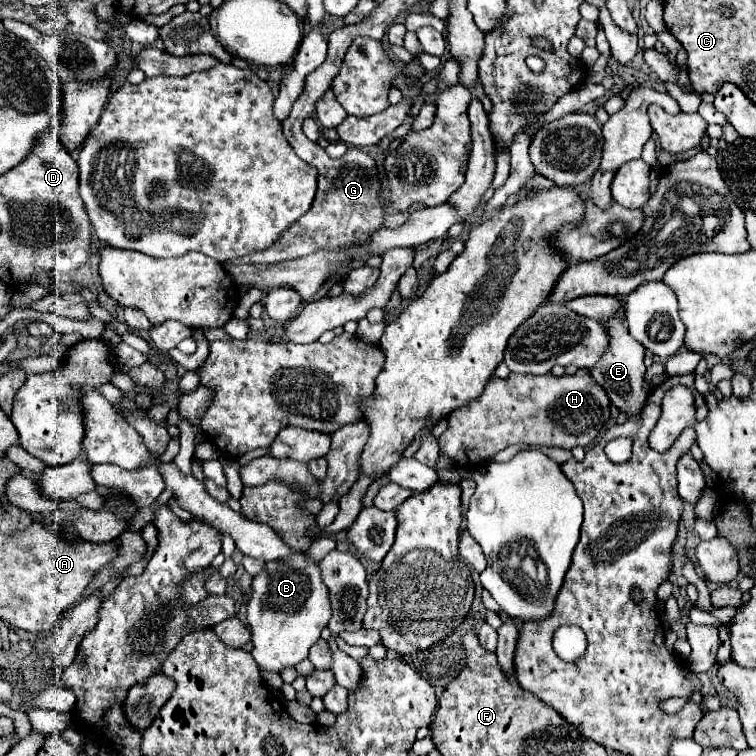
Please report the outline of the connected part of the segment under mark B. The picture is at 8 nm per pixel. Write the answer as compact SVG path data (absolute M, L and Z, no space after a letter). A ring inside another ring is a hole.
M305 554L267 562L265 572L253 578L253 594L247 602L247 624L251 628L253 660L261 670L281 672L305 660L309 648L319 640L321 630L327 626L331 606L327 588L319 582L317 564L307 562Z

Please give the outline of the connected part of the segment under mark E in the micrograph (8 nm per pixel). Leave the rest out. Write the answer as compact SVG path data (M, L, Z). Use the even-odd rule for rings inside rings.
M617 312L613 318L603 320L603 328L607 332L609 338L609 346L603 352L603 356L597 360L597 364L593 368L589 368L589 374L593 376L593 380L597 384L603 386L603 390L607 392L609 400L623 412L627 412L627 418L639 416L639 408L643 408L643 404L647 402L649 396L649 388L643 386L643 376L645 376L645 364L643 364L643 356L645 356L645 348L631 338L627 326L625 326L625 318L621 312Z

